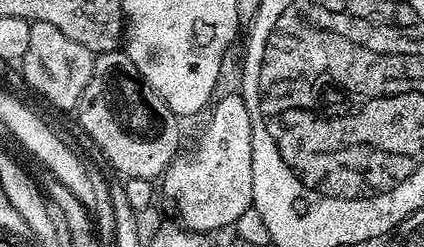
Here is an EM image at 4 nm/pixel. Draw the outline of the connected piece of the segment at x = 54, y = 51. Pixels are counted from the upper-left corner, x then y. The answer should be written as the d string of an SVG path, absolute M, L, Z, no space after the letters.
M32 21L29 28L29 52L25 52L21 69L24 80L45 101L52 102L59 110L74 111L79 105L79 97L85 92L85 84L89 84L89 76L93 76L95 60L96 55L89 48L77 44L77 40L69 40L61 28Z

